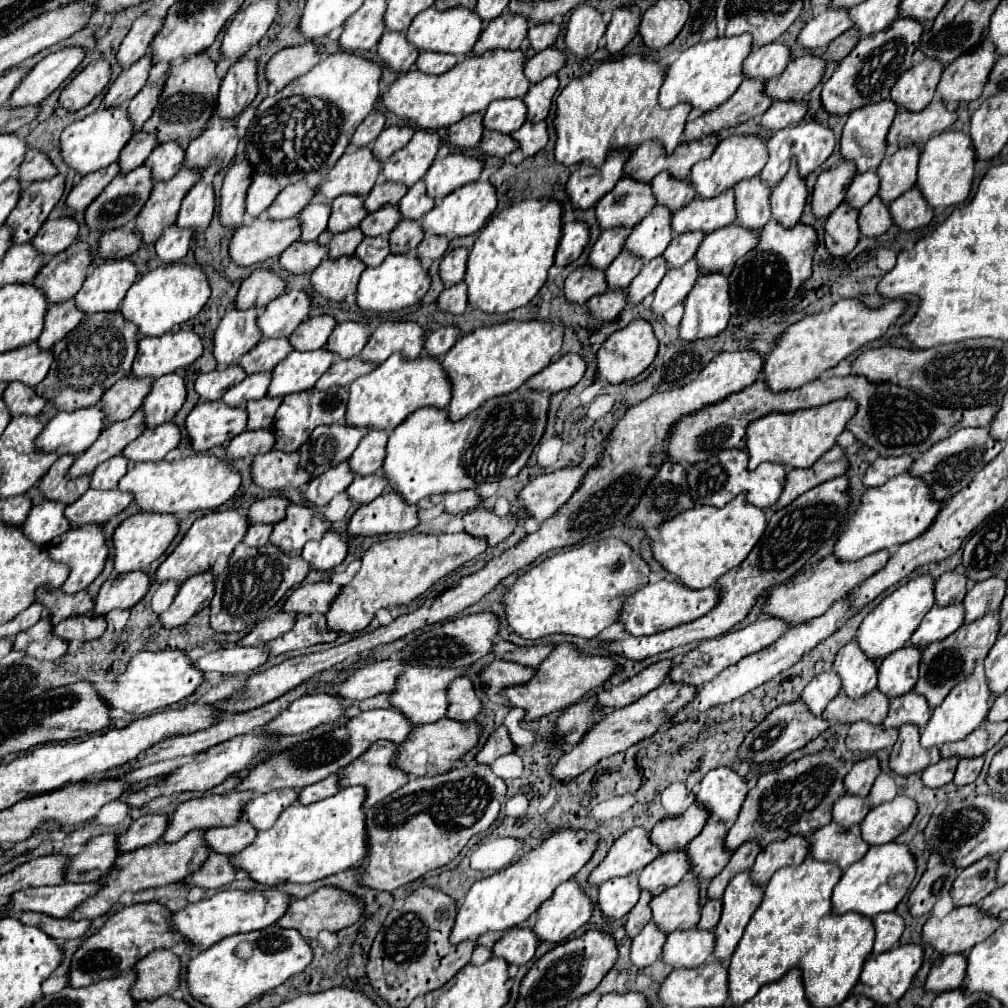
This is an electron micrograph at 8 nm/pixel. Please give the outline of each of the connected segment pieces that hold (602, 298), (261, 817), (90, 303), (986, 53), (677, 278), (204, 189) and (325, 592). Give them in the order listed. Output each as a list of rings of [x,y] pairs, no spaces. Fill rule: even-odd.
[[[606,291],[602,295],[594,295],[588,301],[590,317],[594,321],[614,321],[624,307],[626,307],[624,291]]]
[[[278,789],[278,791],[270,791],[254,797],[246,805],[244,813],[246,813],[246,819],[256,829],[270,829],[270,825],[274,825],[274,821],[278,819],[278,813],[282,813],[282,809],[290,807],[290,803],[296,803],[296,801],[298,801],[298,791]]]
[[[128,259],[104,261],[86,277],[82,289],[76,293],[74,303],[86,315],[116,311],[122,303],[126,291],[136,281],[136,267]]]
[[[982,41],[974,51],[958,57],[958,61],[944,69],[936,93],[944,103],[968,103],[978,99],[994,61],[994,47],[988,41]]]
[[[694,259],[682,265],[680,269],[670,269],[654,291],[654,301],[650,305],[650,311],[654,315],[664,315],[670,307],[686,299],[696,279],[698,279],[698,265]]]
[[[198,181],[186,193],[182,207],[180,207],[180,213],[178,213],[176,225],[180,229],[190,229],[192,233],[198,233],[210,225],[212,215],[214,215],[214,207],[216,207],[216,201],[214,201],[212,185]]]
[[[320,581],[320,583],[304,583],[298,589],[292,591],[292,595],[284,603],[284,611],[294,613],[326,613],[334,601],[334,597],[340,593],[342,585],[332,581]]]

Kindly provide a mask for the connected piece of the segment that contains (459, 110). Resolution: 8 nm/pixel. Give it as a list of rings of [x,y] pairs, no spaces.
[[[486,51],[480,57],[468,55],[460,61],[454,69],[444,75],[426,75],[422,71],[408,71],[398,75],[398,79],[390,85],[386,93],[382,93],[382,105],[386,111],[394,113],[396,117],[414,123],[418,129],[424,131],[438,131],[444,127],[454,125],[456,121],[472,115],[484,113],[486,107],[496,99],[510,99],[520,97],[528,91],[530,83],[522,73],[524,67],[524,51]]]

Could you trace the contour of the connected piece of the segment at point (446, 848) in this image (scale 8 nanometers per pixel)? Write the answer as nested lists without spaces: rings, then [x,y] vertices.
[[[470,761],[446,775],[438,777],[418,777],[410,779],[404,787],[394,791],[386,801],[366,809],[366,827],[370,839],[370,857],[362,883],[378,891],[394,891],[410,881],[416,881],[426,871],[448,865],[464,845],[478,833],[484,833],[496,819],[506,797],[506,783],[494,775],[490,765]]]

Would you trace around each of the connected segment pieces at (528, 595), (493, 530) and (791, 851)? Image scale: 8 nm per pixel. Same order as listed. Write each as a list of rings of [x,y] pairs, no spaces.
[[[608,537],[590,541],[542,561],[538,567],[532,567],[516,581],[512,589],[504,595],[508,623],[524,639],[540,639],[552,633],[568,633],[592,639],[602,629],[618,621],[618,609],[622,609],[622,601],[626,601],[628,593],[636,593],[640,587],[646,587],[648,577],[650,565],[640,557],[638,551],[634,551],[622,539]]]
[[[476,507],[474,511],[464,515],[464,531],[474,537],[486,537],[488,545],[496,545],[512,535],[518,525],[518,517],[514,513],[496,515],[492,509]]]
[[[790,837],[780,843],[772,843],[762,853],[758,853],[752,869],[750,869],[750,879],[754,885],[764,887],[772,873],[782,869],[782,867],[792,867],[800,865],[808,855],[808,845],[804,837]]]

